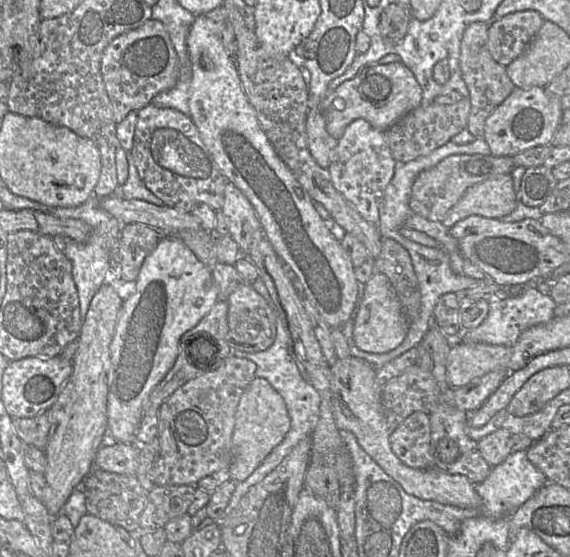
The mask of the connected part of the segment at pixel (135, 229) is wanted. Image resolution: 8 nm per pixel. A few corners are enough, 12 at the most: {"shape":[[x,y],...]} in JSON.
{"shape":[[145,224],[123,225],[121,276],[136,281],[162,238]]}

